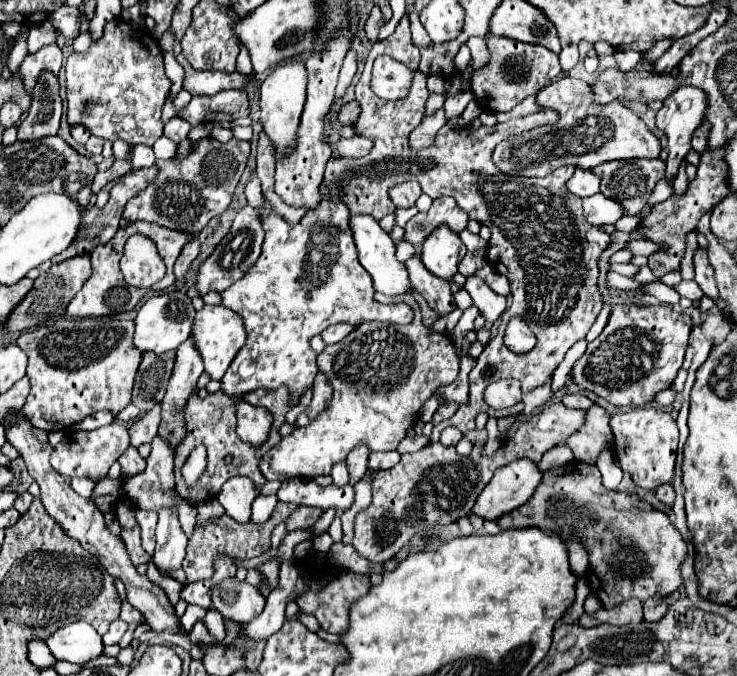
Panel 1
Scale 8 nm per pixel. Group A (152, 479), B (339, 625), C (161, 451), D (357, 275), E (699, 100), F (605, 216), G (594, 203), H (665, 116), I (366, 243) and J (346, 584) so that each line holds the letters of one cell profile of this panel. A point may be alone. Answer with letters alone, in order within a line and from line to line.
A C
B J
D
E H
F G
I

